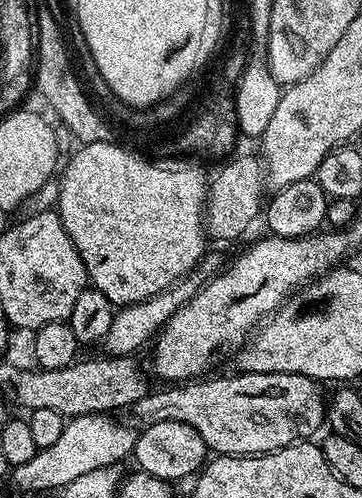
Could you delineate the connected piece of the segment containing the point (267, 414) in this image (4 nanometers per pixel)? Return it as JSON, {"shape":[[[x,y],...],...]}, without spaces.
{"shape":[[[241,371],[240,373],[236,373],[237,375],[229,375],[226,379],[209,379],[213,377],[205,377],[200,381],[186,381],[180,385],[165,385],[162,386],[162,391],[157,391],[157,389],[150,390],[149,394],[144,395],[143,399],[145,401],[145,428],[150,427],[151,425],[159,425],[159,421],[179,421],[183,425],[191,425],[191,429],[195,429],[195,433],[199,433],[199,437],[203,437],[203,441],[205,442],[206,448],[214,456],[219,455],[240,455],[242,457],[252,457],[254,455],[266,455],[269,451],[278,451],[279,449],[283,449],[287,445],[291,445],[292,443],[299,443],[305,440],[308,440],[310,437],[313,437],[313,434],[316,433],[317,430],[320,429],[321,423],[326,422],[327,419],[327,395],[326,392],[321,392],[322,384],[318,382],[318,380],[312,379],[311,377],[307,377],[306,375],[296,375],[295,373],[251,373],[250,371]]]}

